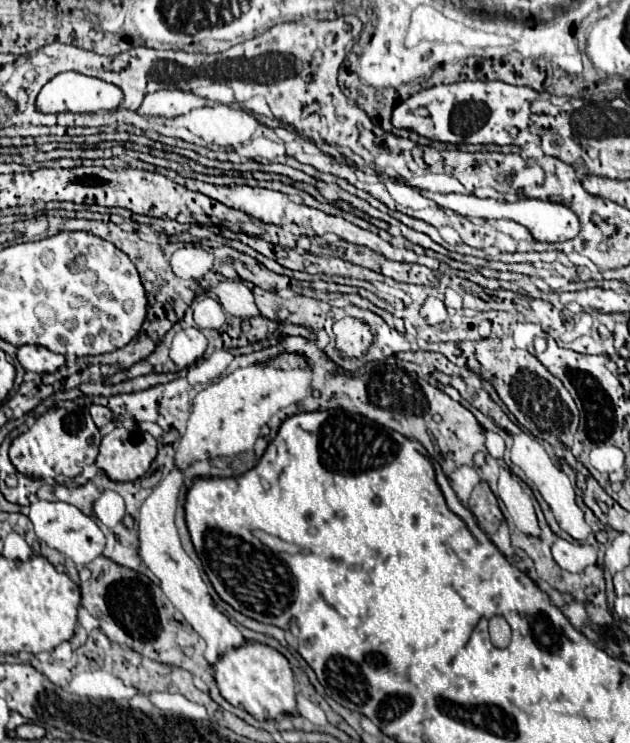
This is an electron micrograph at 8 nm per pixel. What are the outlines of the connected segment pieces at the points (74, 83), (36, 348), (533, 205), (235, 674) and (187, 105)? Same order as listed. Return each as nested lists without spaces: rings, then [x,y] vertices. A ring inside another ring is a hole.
[[[67,71],[51,79],[41,93],[37,95],[37,107],[45,113],[59,113],[59,111],[73,111],[73,113],[97,113],[97,111],[111,111],[117,109],[121,103],[121,91],[95,77],[87,77],[75,71]]]
[[[21,345],[17,347],[19,363],[33,373],[53,373],[65,363],[63,355],[57,355],[41,345]]]
[[[421,191],[425,197],[433,199],[439,207],[451,209],[459,215],[471,215],[471,217],[485,217],[485,219],[509,219],[515,221],[523,227],[529,229],[531,237],[543,243],[557,243],[557,241],[567,241],[579,233],[579,221],[569,207],[551,203],[551,201],[541,201],[541,199],[529,199],[529,197],[519,197],[515,201],[501,201],[501,199],[479,199],[475,195],[459,195],[459,193],[431,193],[431,191]]]
[[[245,641],[241,647],[233,647],[233,651],[221,655],[213,665],[213,675],[221,695],[231,705],[243,707],[255,715],[259,721],[295,711],[295,681],[291,665],[277,649],[265,643]]]
[[[171,89],[171,91],[155,91],[149,93],[143,99],[143,105],[139,109],[141,115],[161,115],[167,119],[175,119],[181,117],[193,109],[199,109],[203,105],[209,105],[209,101],[205,97],[195,95],[193,91],[183,91],[183,89]]]

